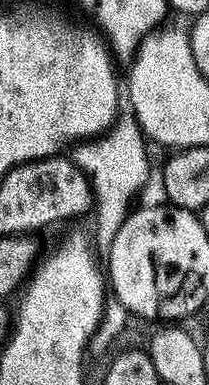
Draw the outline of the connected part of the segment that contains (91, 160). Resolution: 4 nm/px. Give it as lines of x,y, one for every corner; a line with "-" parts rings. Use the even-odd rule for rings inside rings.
130,116
119,117
103,135
77,143
70,152
70,159
89,178
94,190
96,228
92,230
95,251
102,256
109,255
112,243
127,215
134,194
147,182
152,163
147,159
148,142
141,126

